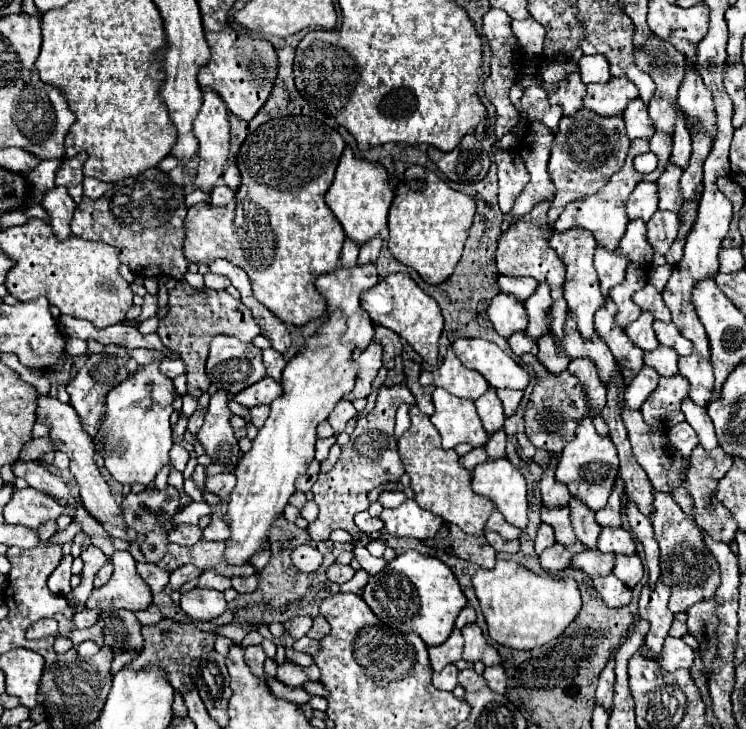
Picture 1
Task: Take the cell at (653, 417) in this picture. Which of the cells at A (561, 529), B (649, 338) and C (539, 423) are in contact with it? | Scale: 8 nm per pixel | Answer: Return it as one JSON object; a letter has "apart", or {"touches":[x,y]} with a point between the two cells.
{"A":"apart","B":"apart","C":"apart"}

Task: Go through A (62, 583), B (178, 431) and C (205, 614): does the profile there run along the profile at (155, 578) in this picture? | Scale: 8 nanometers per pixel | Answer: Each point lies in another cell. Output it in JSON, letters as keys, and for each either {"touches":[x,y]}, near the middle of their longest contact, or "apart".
{"A":"apart","B":"apart","C":"apart"}

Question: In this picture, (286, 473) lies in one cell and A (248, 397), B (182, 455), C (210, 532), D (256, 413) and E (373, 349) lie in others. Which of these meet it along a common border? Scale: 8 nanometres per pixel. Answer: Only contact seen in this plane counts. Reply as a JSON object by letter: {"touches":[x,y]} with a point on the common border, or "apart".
{"A":{"touches":[280,396]},"B":"apart","C":{"touches":[228,532]},"D":{"touches":[266,418]},"E":{"touches":[355,374]}}

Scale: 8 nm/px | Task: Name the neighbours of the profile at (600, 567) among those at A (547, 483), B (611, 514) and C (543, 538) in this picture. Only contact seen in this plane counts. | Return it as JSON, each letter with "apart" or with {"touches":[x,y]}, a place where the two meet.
{"A":"apart","B":"apart","C":"apart"}

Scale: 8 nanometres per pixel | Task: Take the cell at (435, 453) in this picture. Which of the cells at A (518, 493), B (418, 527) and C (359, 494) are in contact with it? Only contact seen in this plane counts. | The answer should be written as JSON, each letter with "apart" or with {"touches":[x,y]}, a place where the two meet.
{"A":{"touches":[479,493]},"B":{"touches":[428,511]},"C":{"touches":[399,454]}}

